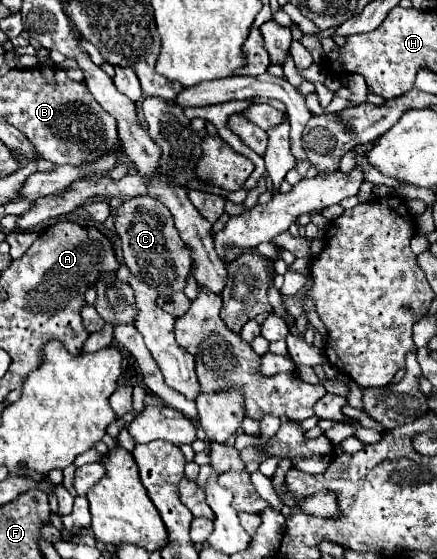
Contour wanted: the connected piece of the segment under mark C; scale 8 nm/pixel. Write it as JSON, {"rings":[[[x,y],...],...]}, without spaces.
{"rings":[[[135,197],[131,201],[125,201],[115,213],[115,231],[121,237],[123,259],[125,259],[125,265],[129,267],[131,275],[137,275],[143,283],[151,285],[153,289],[157,289],[161,293],[185,289],[185,279],[187,279],[189,267],[191,267],[191,249],[187,249],[187,245],[183,245],[183,239],[179,237],[179,231],[173,225],[171,211],[161,201],[155,201],[153,197]]]}

